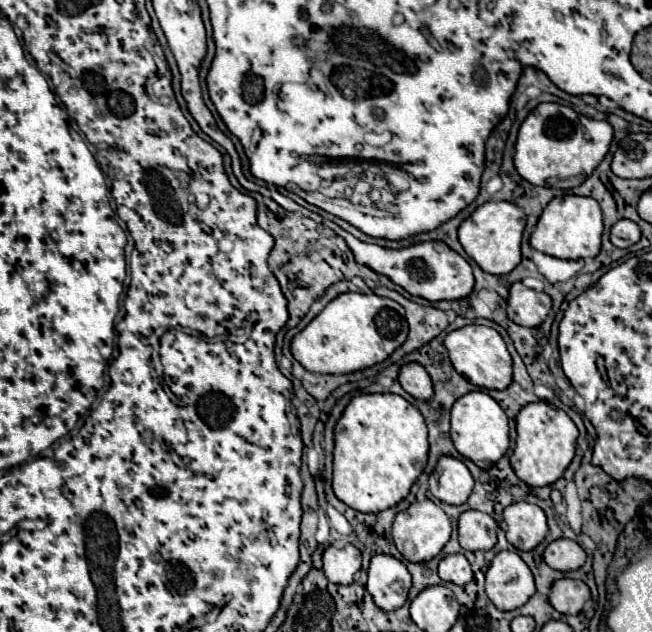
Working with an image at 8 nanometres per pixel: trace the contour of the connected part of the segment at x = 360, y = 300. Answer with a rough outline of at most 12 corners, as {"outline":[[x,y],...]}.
{"outline":[[344,293],[292,341],[310,373],[388,359],[408,335],[392,299]]}

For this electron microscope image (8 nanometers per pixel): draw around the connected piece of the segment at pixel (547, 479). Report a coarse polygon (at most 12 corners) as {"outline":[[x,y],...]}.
{"outline":[[546,401],[520,409],[510,463],[530,487],[556,483],[578,429]]}

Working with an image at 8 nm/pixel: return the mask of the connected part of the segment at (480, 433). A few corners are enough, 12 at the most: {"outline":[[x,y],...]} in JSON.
{"outline":[[486,391],[452,407],[456,451],[490,469],[510,445],[508,417]]}

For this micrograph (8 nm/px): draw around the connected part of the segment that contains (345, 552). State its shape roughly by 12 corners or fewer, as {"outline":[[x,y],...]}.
{"outline":[[354,545],[324,551],[326,577],[350,585],[362,565]]}

